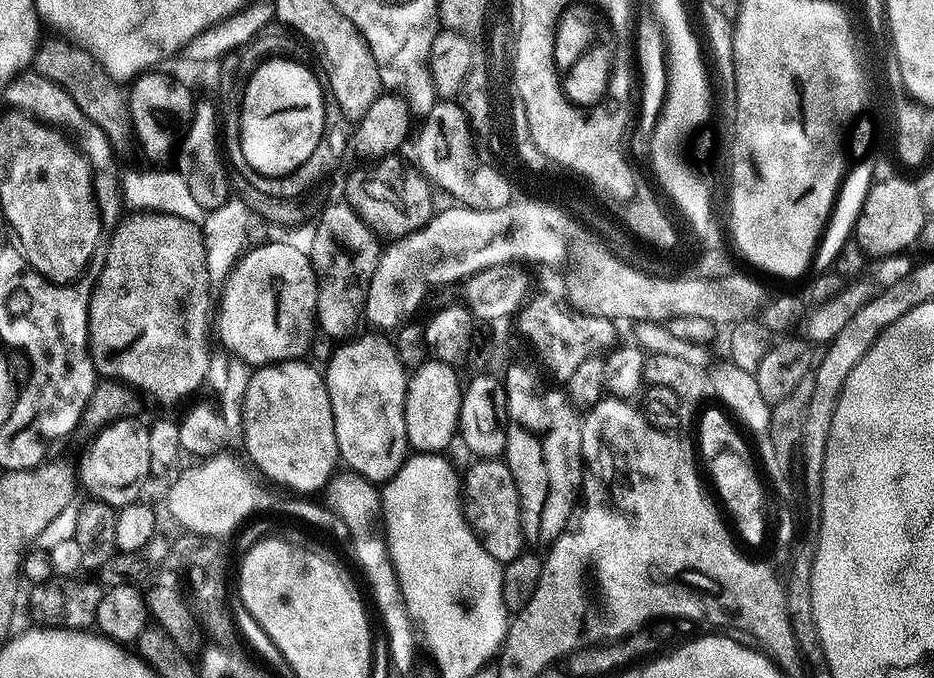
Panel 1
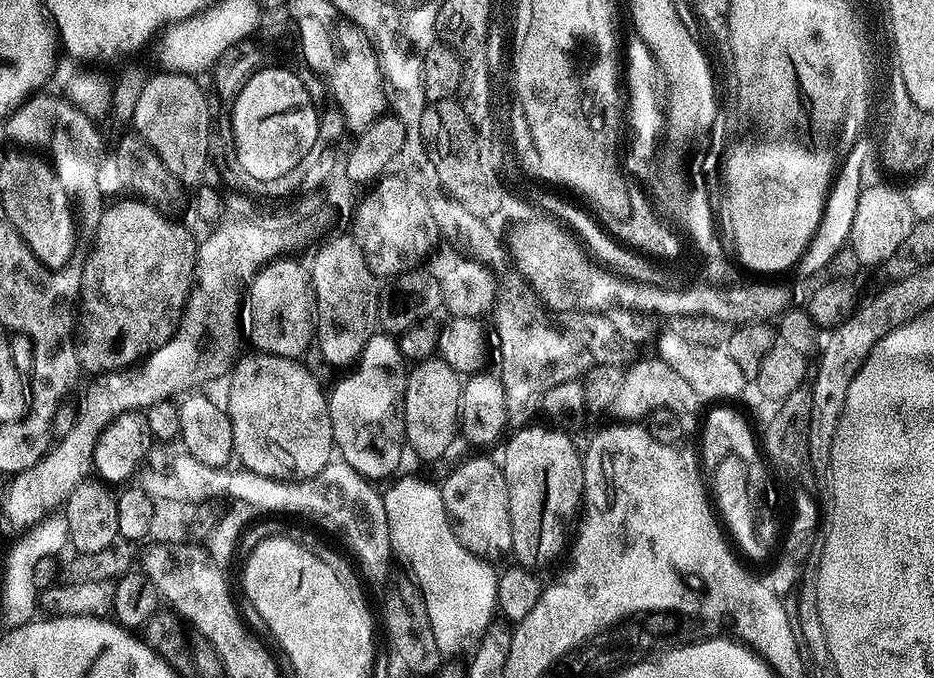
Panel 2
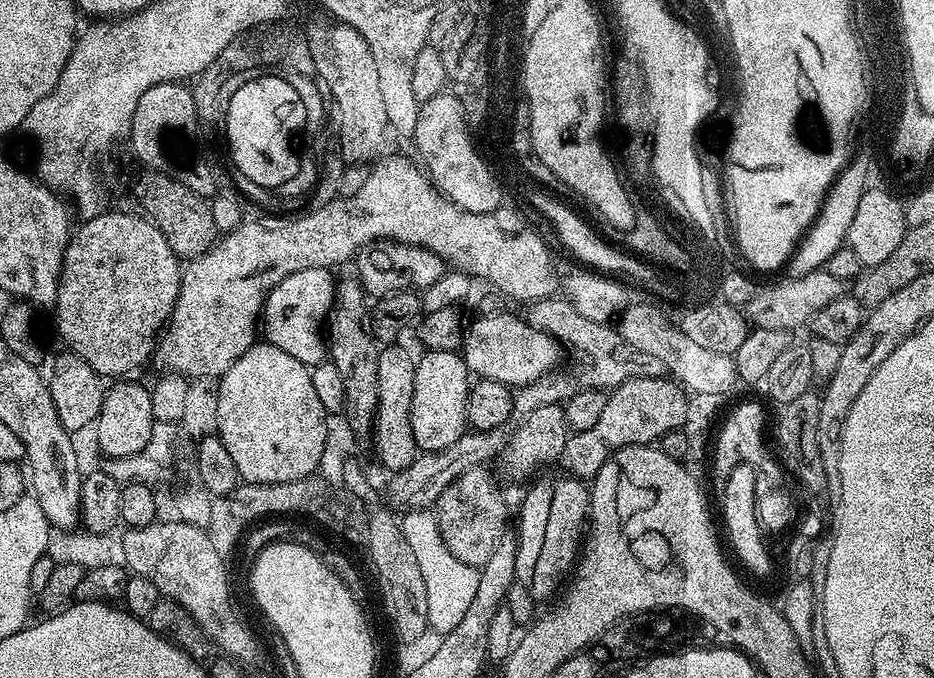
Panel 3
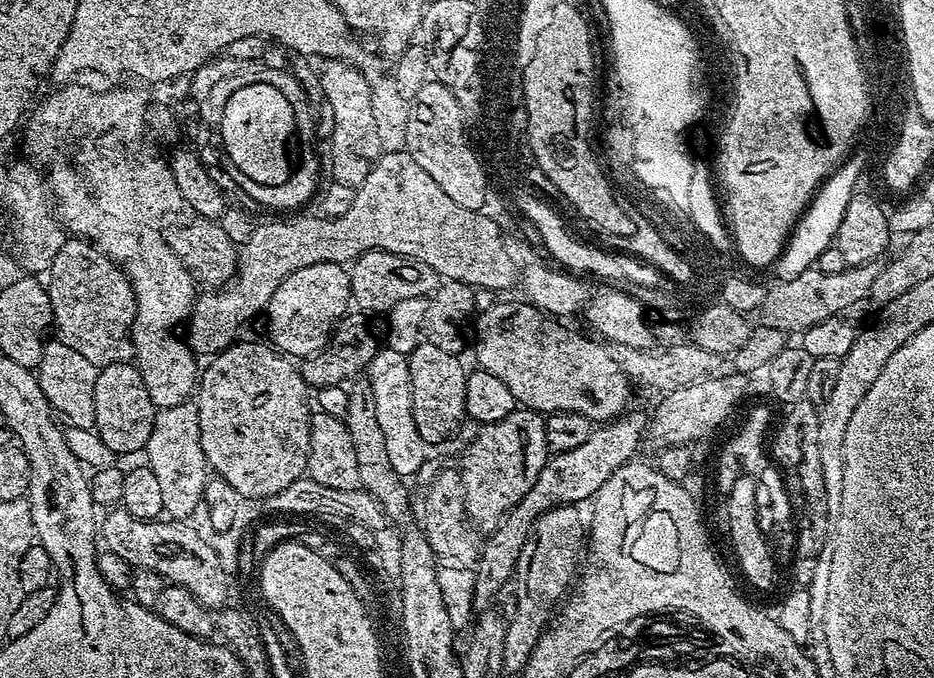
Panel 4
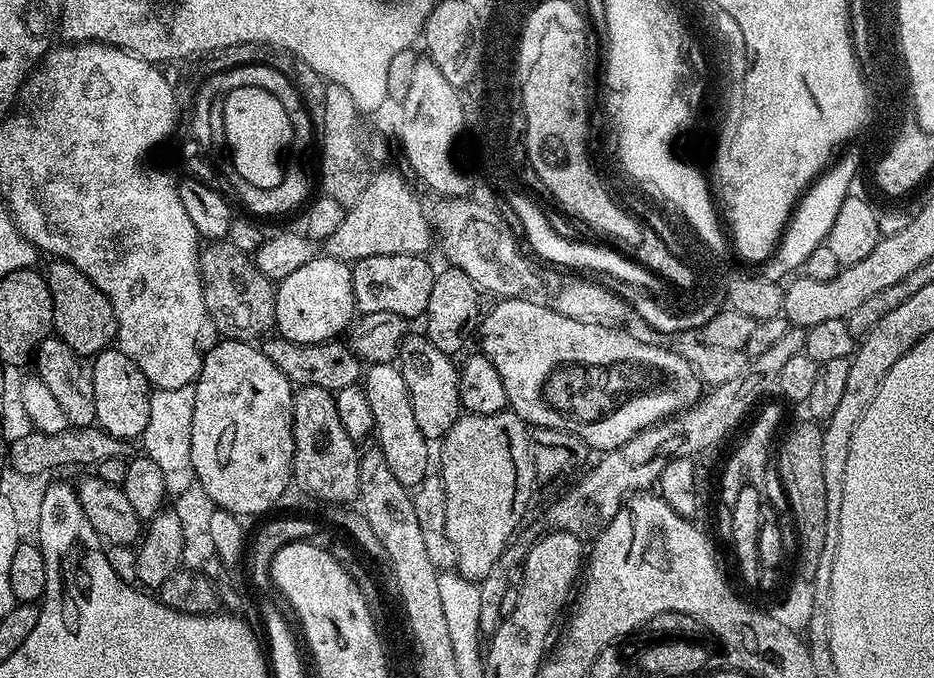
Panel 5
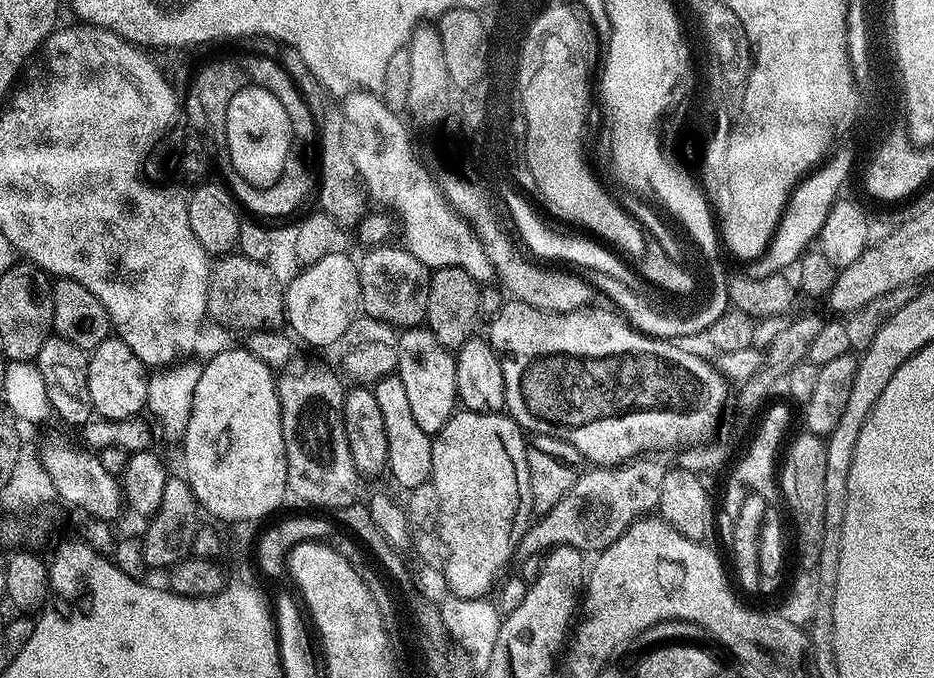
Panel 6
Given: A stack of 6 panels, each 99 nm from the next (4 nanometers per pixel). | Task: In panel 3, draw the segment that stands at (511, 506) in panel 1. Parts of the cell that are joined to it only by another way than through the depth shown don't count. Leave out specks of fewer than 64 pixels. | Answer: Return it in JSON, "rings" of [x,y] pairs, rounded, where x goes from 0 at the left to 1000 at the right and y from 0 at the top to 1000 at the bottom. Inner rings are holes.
{"rings":[[[515,687],[499,693],[497,699],[478,717],[465,745],[465,760],[469,770],[473,799],[482,811],[482,817],[486,817],[486,823],[490,823],[490,829],[499,829],[499,835],[503,835],[507,841],[517,838],[520,823],[525,823],[525,817],[529,817],[529,805],[541,789],[540,776],[544,770],[544,743],[540,739],[539,729],[535,727],[520,692],[522,690]]]}

